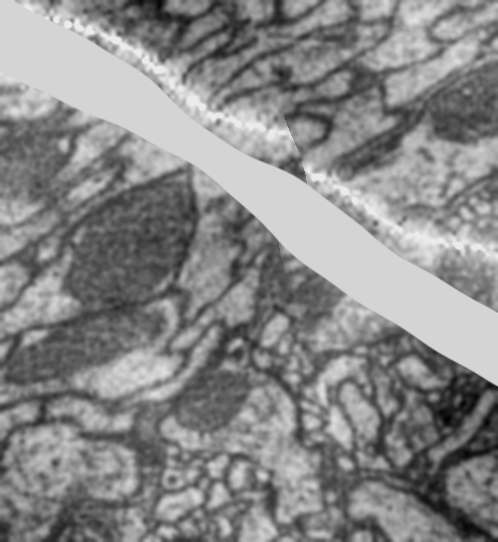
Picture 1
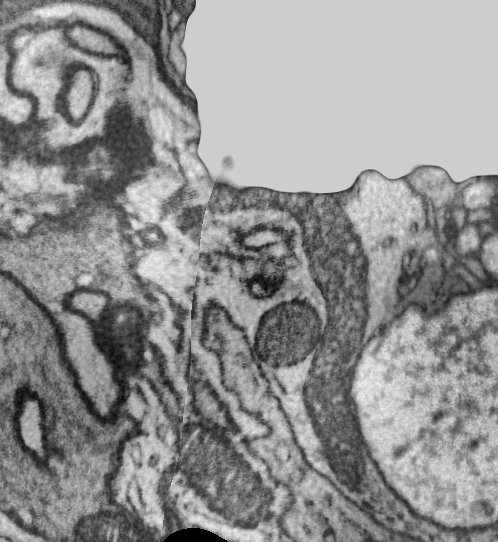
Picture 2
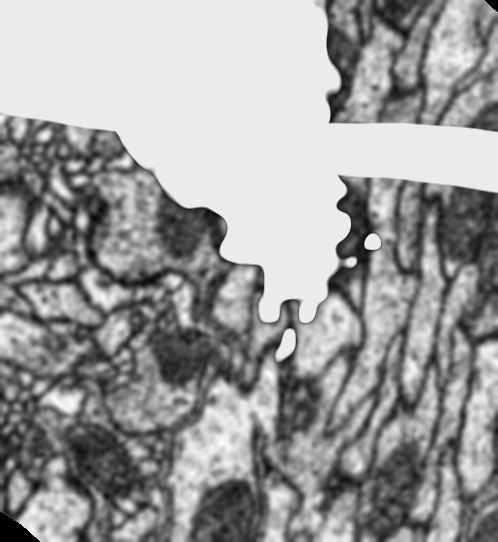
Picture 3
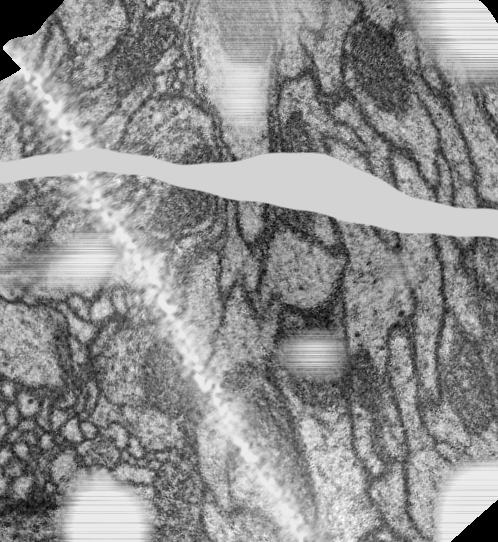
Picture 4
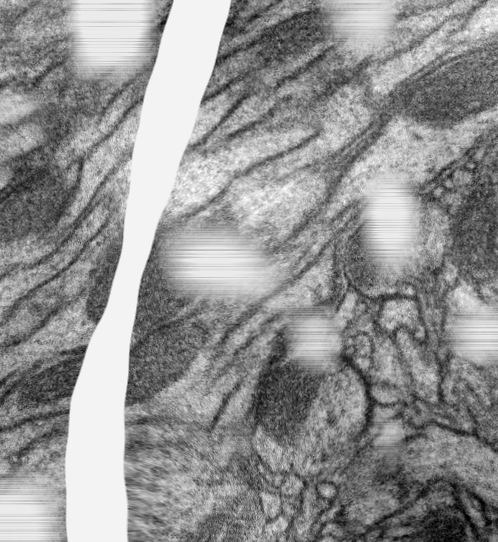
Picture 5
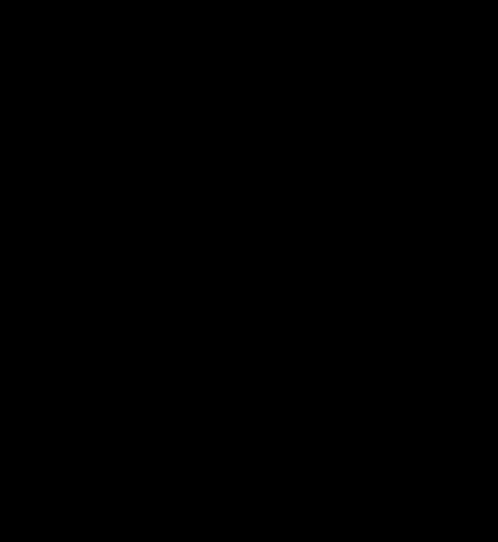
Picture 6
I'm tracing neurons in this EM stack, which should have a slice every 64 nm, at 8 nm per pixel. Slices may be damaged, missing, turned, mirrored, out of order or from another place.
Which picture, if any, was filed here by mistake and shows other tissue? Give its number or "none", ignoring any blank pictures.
2

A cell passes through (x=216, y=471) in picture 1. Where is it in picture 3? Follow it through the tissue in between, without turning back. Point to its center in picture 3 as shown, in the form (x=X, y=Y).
(x=124, y=160)

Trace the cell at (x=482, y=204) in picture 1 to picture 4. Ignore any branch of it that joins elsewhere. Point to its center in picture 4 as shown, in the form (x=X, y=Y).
(x=171, y=55)

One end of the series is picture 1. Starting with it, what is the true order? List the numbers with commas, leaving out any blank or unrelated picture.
1, 5, 3, 4

